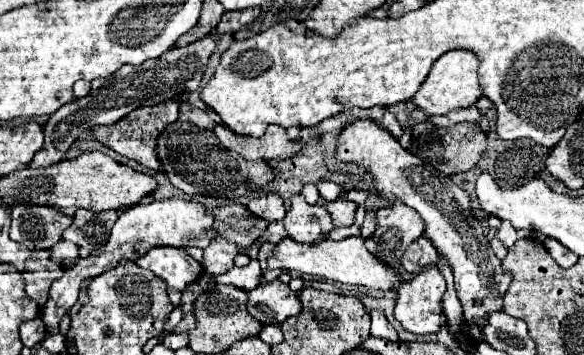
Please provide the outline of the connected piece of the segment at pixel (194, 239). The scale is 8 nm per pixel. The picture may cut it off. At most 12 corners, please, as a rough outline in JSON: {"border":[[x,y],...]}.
{"border":[[153,199],[123,211],[109,243],[65,269],[41,309],[47,333],[83,281],[153,247],[201,247],[219,235],[203,203]]}

